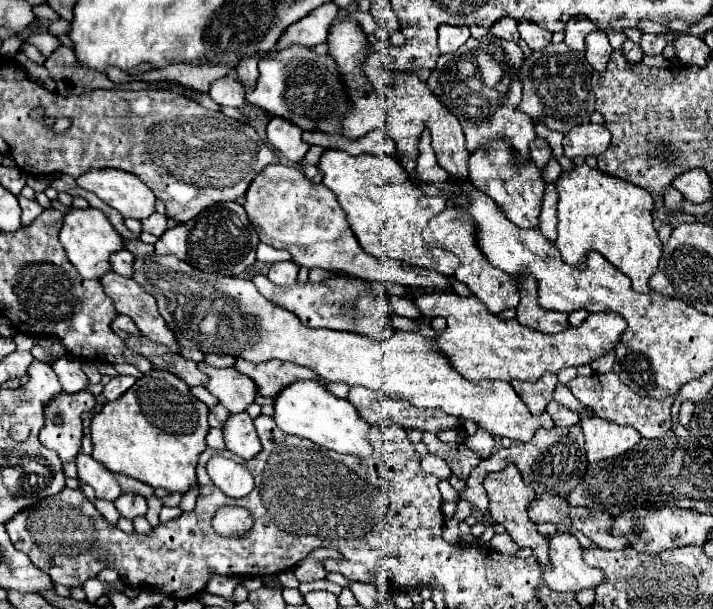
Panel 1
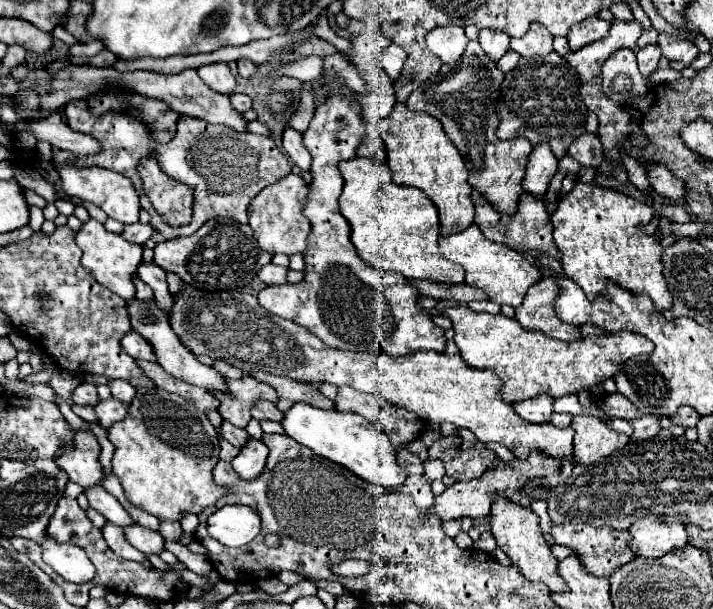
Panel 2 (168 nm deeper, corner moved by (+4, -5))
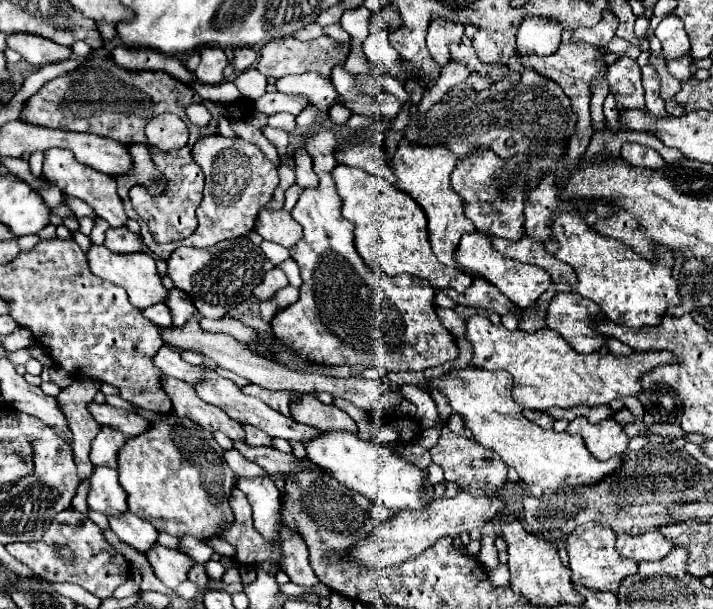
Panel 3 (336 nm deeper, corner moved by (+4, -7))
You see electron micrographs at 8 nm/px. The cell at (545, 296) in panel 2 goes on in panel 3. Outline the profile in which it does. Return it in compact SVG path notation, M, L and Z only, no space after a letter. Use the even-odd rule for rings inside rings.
M568 292L568 294L556 294L550 302L548 302L548 308L546 308L546 328L550 330L556 330L576 352L580 354L590 354L590 352L596 352L604 346L604 336L602 334L596 334L594 328L588 324L588 316L594 316L594 314L600 314L600 308L588 300L588 298L582 298L580 294L576 292Z

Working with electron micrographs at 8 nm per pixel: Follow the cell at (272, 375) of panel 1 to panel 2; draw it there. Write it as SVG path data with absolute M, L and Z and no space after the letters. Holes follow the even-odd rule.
M254 374L254 378L270 384L278 392L278 404L276 406L282 412L286 412L288 408L292 408L298 402L306 402L310 406L324 408L324 410L334 410L334 402L324 398L320 394L320 390L312 384L304 384L304 382L296 382L296 380L280 378L280 376L272 376L272 374Z

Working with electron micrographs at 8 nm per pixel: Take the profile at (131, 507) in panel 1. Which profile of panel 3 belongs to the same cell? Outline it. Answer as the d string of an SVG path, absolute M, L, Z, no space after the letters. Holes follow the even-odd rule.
M156 544L156 548L152 548L146 558L154 568L154 574L172 590L186 580L188 570L194 566L194 562L186 554L166 548L162 544Z

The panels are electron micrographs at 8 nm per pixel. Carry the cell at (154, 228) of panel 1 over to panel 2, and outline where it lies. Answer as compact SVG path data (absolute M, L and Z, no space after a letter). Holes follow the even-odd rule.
M136 222L136 224L124 226L122 238L128 240L128 242L132 242L132 244L144 244L144 242L152 236L152 232L154 232L154 230L152 230L150 224L140 224L140 222Z

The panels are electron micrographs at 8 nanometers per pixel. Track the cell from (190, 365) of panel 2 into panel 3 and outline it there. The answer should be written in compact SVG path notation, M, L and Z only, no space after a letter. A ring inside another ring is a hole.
M206 368L206 370L204 370L204 380L194 382L192 388L196 390L196 394L198 394L204 402L210 402L210 404L222 408L228 416L232 416L234 420L238 420L238 422L242 422L242 424L252 424L252 426L260 428L260 430L266 432L268 436L278 436L278 438L284 438L284 440L298 440L298 442L306 442L306 440L318 436L316 428L306 426L306 424L300 424L300 422L294 422L294 420L288 418L288 416L280 416L280 412L276 412L274 408L268 408L268 404L264 404L260 398L242 394L240 388L238 388L232 380L226 380L226 378L218 376L212 368Z

